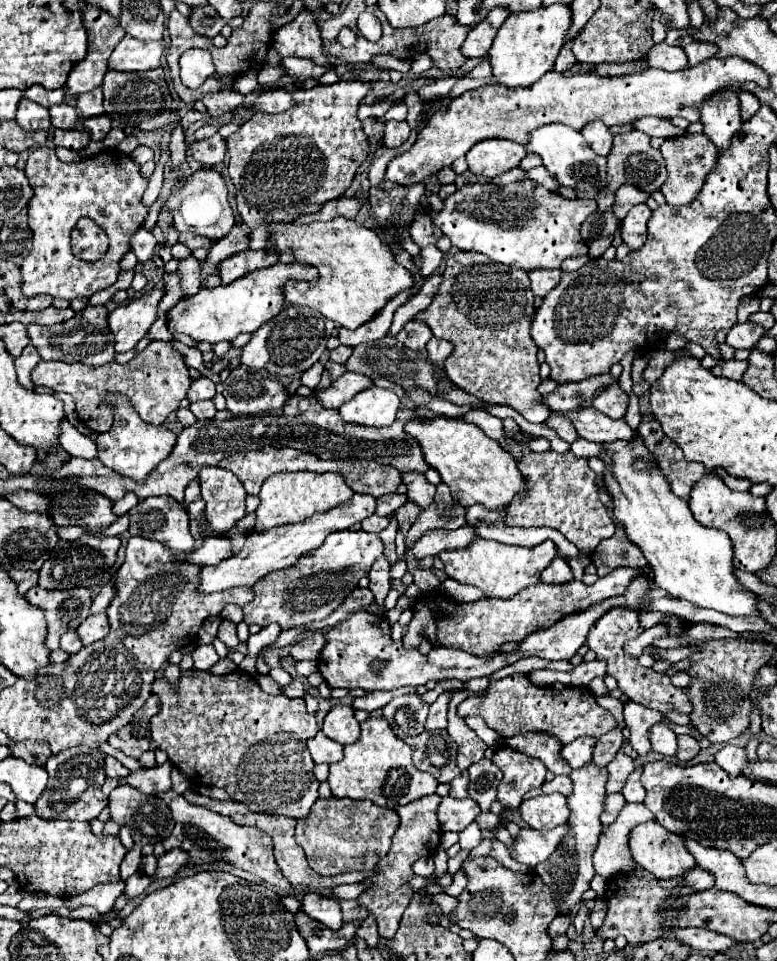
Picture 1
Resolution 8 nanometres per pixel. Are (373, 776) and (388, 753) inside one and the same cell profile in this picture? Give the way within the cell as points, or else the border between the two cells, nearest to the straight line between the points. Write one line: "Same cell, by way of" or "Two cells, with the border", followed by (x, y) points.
Same cell, by way of (371, 762)

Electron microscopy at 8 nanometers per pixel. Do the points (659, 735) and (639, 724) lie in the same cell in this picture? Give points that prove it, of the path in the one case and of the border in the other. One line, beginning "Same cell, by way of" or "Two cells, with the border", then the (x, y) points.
Two cells, with the border (652, 751), (652, 745), (649, 741), (648, 732), (650, 731), (650, 728), (653, 727), (653, 725), (656, 725), (657, 723), (661, 722)

